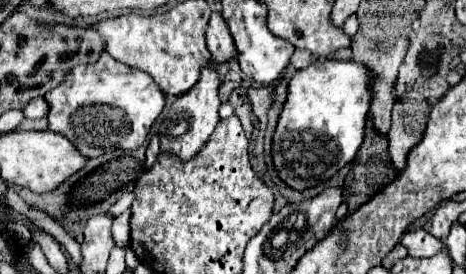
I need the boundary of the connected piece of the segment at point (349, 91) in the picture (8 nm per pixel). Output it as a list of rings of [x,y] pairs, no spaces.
[[[318,59],[316,63],[310,63],[308,67],[294,73],[288,85],[288,99],[280,113],[280,121],[274,131],[274,143],[272,143],[274,167],[282,177],[282,181],[286,181],[292,189],[298,189],[298,191],[316,187],[328,181],[346,163],[354,159],[354,155],[358,153],[364,141],[364,127],[368,121],[370,103],[372,103],[372,91],[370,91],[372,79],[374,79],[374,73],[366,65],[352,59],[348,61]]]

